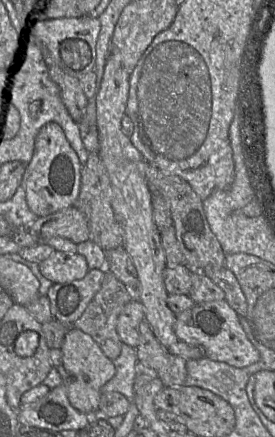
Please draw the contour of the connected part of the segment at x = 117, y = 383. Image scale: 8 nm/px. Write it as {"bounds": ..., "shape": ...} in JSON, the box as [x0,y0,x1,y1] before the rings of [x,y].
{"bounds":[101,344,138,405],"shape":[[[122,344],[120,355],[113,360],[116,373],[102,388],[101,393],[119,392],[123,394],[129,405],[134,402],[135,367],[138,361],[136,349]]]}

